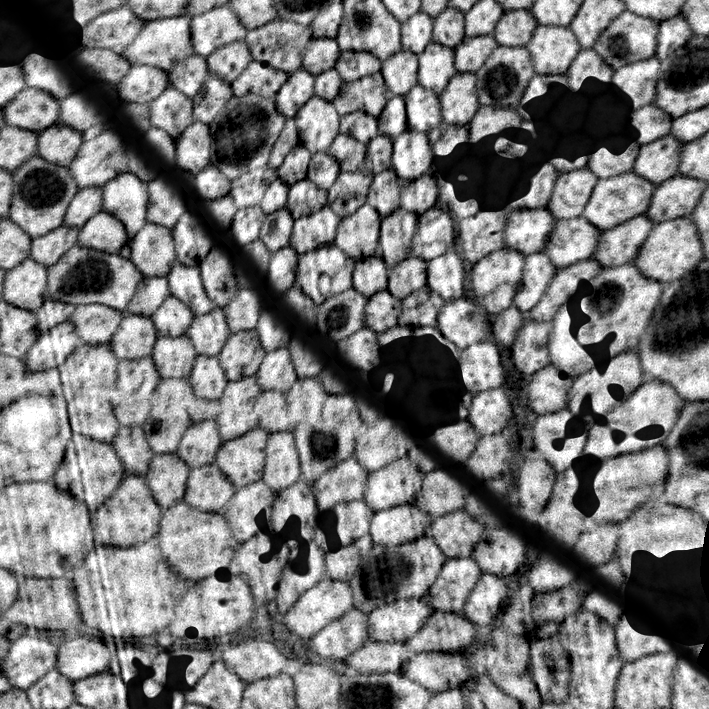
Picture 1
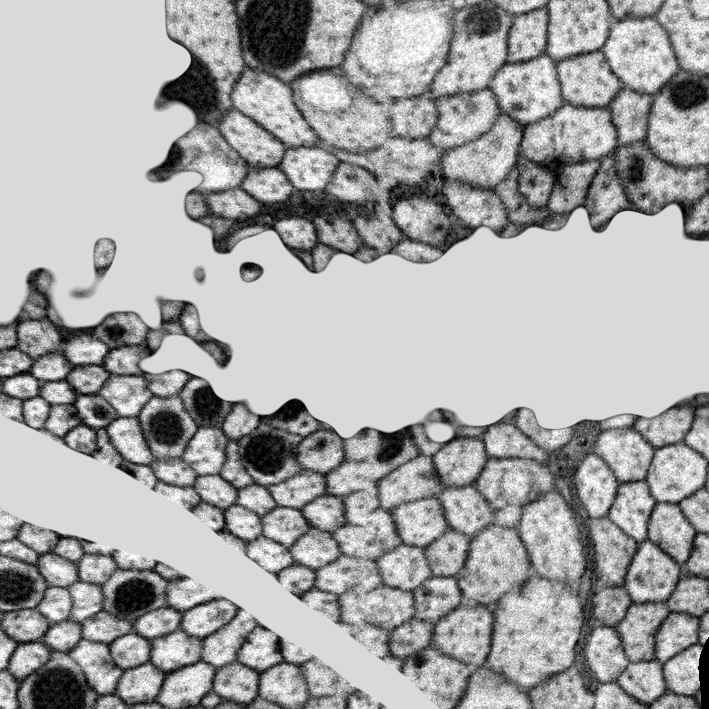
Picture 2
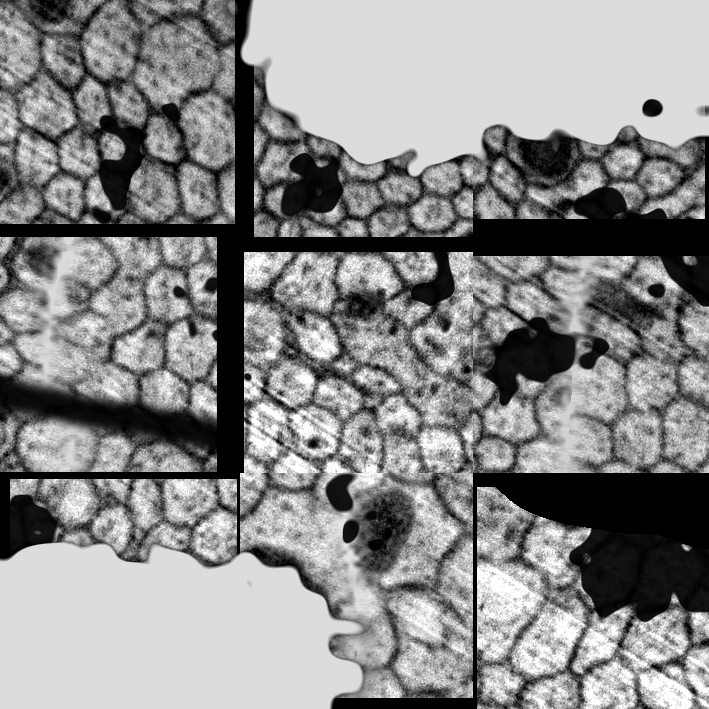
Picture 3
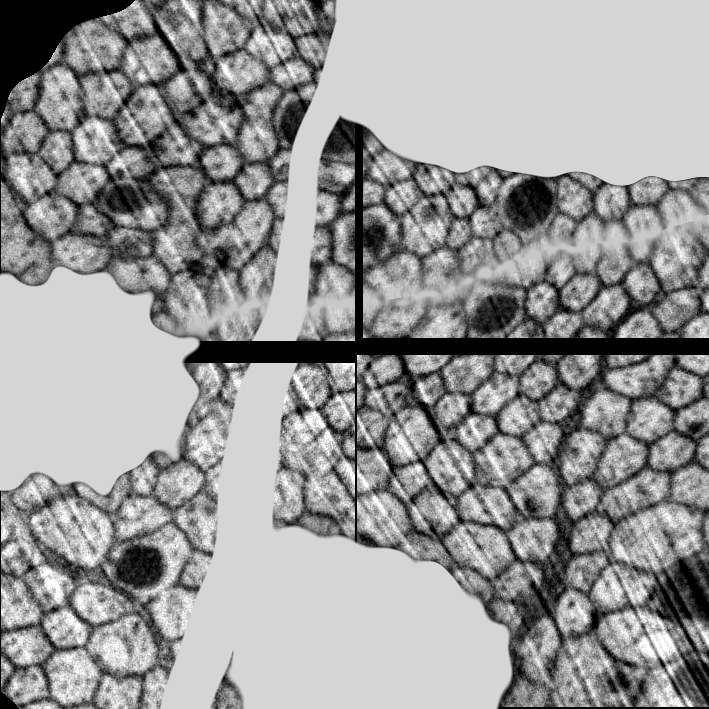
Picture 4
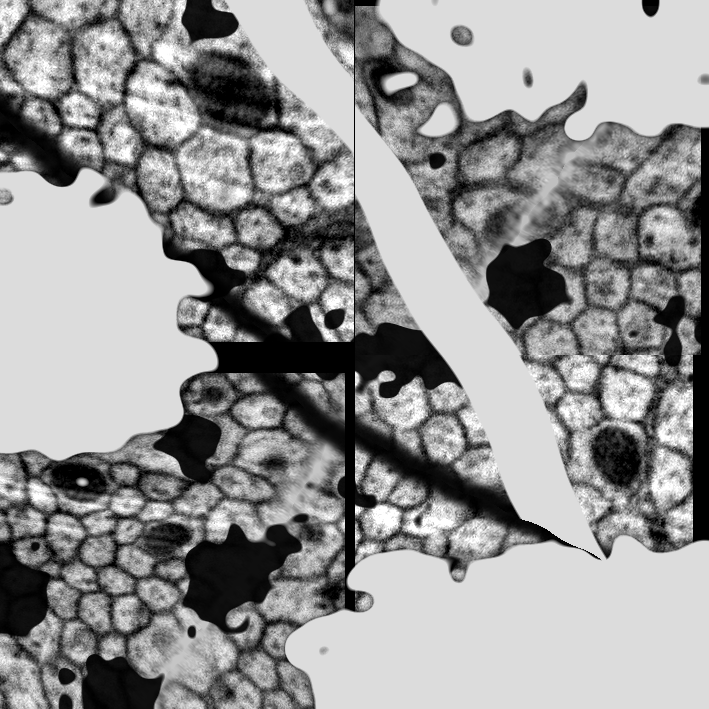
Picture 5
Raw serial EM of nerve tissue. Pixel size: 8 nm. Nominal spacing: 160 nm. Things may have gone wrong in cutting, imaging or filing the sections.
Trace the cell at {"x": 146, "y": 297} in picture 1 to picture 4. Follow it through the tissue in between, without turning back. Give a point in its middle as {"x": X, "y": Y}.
{"x": 179, "y": 186}

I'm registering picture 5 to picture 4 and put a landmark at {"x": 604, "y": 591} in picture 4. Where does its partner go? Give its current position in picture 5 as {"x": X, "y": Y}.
{"x": 292, "y": 169}

